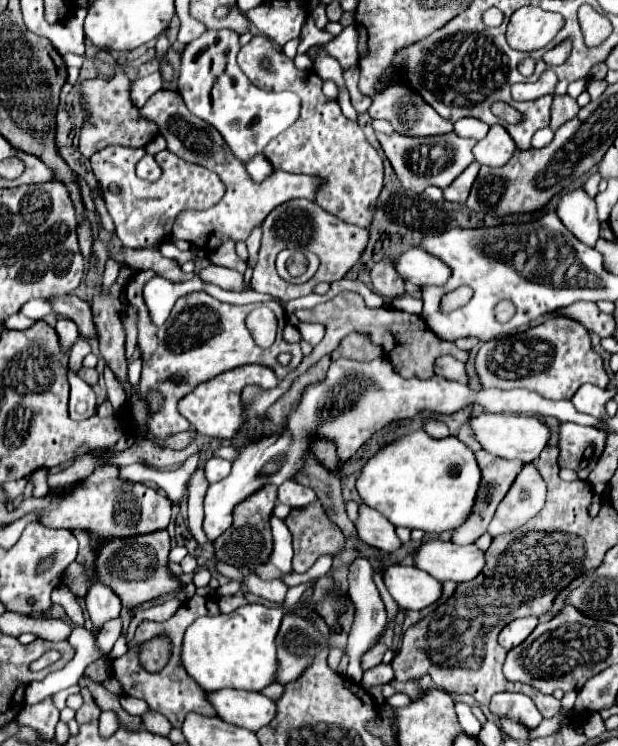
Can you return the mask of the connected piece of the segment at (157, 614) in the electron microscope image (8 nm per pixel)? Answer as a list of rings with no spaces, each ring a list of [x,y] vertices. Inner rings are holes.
[[[168,597],[166,602],[154,605],[146,610],[137,610],[131,620],[131,626],[127,630],[127,640],[133,638],[133,632],[136,631],[137,624],[145,619],[157,622],[163,622],[168,620],[181,606],[181,602],[175,597]]]

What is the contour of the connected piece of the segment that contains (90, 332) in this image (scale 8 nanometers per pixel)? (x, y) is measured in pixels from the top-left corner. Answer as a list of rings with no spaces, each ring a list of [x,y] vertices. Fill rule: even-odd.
[[[53,296],[49,300],[53,304],[55,314],[71,318],[77,324],[79,336],[97,338],[97,332],[93,326],[93,312],[85,300],[81,300],[79,296]]]

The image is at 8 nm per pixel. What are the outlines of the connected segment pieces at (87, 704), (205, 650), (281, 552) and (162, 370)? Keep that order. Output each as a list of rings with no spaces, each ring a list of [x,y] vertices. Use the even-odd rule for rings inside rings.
[[[83,688],[81,690],[81,696],[83,696],[83,706],[77,710],[77,722],[79,724],[83,724],[83,722],[89,722],[89,720],[95,720],[95,718],[99,718],[99,714],[101,714],[101,708],[95,704],[95,700],[93,700],[93,696],[91,696],[91,692],[87,690],[87,688]]]
[[[247,604],[231,614],[197,618],[183,636],[181,660],[187,674],[205,690],[241,688],[263,690],[275,682],[275,636],[288,607],[267,608],[263,604]]]
[[[271,516],[269,520],[271,530],[273,530],[273,552],[269,560],[281,570],[281,572],[291,572],[291,560],[293,560],[293,539],[289,528],[285,526],[283,520],[277,516]]]
[[[151,270],[137,272],[131,278],[131,282],[125,286],[127,302],[137,306],[137,310],[139,310],[139,348],[141,348],[141,356],[143,356],[143,372],[141,372],[139,392],[145,398],[151,388],[157,388],[165,396],[165,406],[161,408],[161,412],[151,412],[149,414],[149,434],[151,436],[163,440],[169,434],[189,430],[191,424],[179,416],[177,402],[187,392],[191,392],[199,382],[207,382],[213,376],[217,376],[221,372],[227,372],[227,370],[233,370],[233,368],[243,366],[243,364],[271,366],[275,370],[275,374],[279,378],[283,378],[291,368],[295,368],[301,362],[301,358],[303,358],[301,346],[299,344],[289,344],[281,336],[283,326],[285,326],[285,314],[283,314],[283,310],[277,302],[267,304],[279,320],[279,332],[277,332],[277,338],[275,338],[271,348],[259,348],[255,344],[255,340],[251,338],[247,326],[245,326],[247,312],[251,312],[259,304],[247,304],[247,306],[225,304],[225,302],[215,300],[207,292],[193,292],[193,294],[187,294],[187,296],[179,298],[171,316],[169,316],[169,320],[163,326],[155,326],[151,322],[149,310],[143,302],[143,296],[141,296],[141,290],[143,290],[145,282],[153,276],[155,276],[155,272],[151,272]],[[281,352],[291,354],[291,362],[287,366],[281,366],[277,362],[277,356]]]

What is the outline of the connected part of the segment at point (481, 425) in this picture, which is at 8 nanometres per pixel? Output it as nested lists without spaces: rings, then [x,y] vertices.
[[[479,414],[471,418],[471,430],[481,448],[485,448],[489,454],[507,460],[517,458],[521,462],[533,462],[549,440],[549,430],[545,424],[541,424],[533,416],[521,416],[521,414]]]

